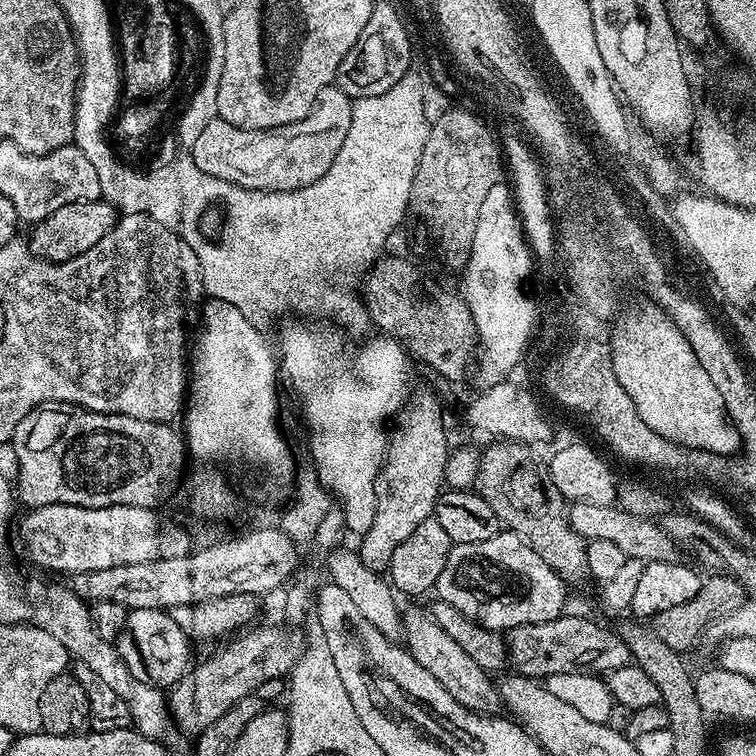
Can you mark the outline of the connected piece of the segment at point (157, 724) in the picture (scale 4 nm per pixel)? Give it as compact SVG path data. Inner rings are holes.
M67 583L48 584L40 592L40 601L36 604L36 616L39 627L44 628L62 646L66 646L69 657L75 658L79 663L90 666L106 686L110 686L130 706L132 715L132 727L146 738L163 741L164 736L174 732L174 721L168 706L168 696L161 689L150 686L134 674L130 674L130 666L126 666L124 659L120 657L120 649L112 644L96 629L92 616L88 613L89 605L84 597L80 596Z

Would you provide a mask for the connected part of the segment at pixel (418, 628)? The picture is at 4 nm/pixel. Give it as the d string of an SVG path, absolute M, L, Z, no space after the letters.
M412 608L408 612L407 609L403 618L403 643L418 666L430 670L430 674L434 674L434 678L438 678L438 682L442 682L442 686L450 690L450 698L462 702L462 706L466 706L469 712L496 714L501 711L500 689L493 677L484 672L482 666L478 666L478 662L474 662L474 658L470 658L470 654L466 654L466 650L462 650L462 646L458 646L458 642L454 642L454 638L450 638L446 630L442 630L442 626L438 626L438 622L434 622L431 611L424 609L423 612L420 608Z

